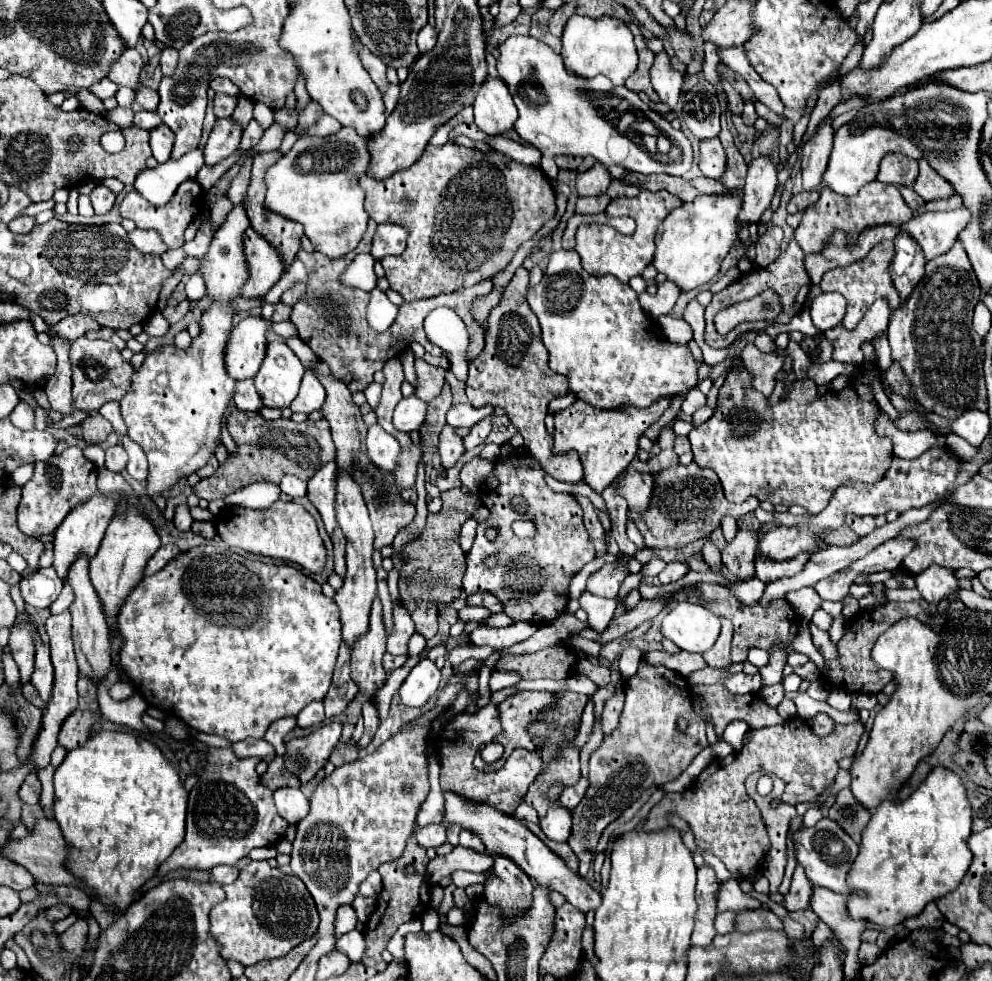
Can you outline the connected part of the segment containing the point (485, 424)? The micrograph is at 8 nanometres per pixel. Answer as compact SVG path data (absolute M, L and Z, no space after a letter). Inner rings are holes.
M491 416L483 418L481 422L477 422L477 424L471 428L469 436L465 438L465 448L467 448L467 450L473 450L473 448L477 448L479 444L483 444L485 438L489 436L491 428L493 428L493 424L491 424Z

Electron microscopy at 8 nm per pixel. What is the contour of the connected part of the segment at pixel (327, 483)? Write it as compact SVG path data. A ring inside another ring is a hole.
M335 462L325 464L313 478L307 480L307 498L319 510L329 536L333 536L335 522L337 522L335 520L335 508L337 508L335 482L337 482Z

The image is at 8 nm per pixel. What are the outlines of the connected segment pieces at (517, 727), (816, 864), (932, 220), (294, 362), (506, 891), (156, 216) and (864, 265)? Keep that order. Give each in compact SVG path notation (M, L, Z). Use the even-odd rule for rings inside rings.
M517 692L509 698L505 698L501 704L497 704L499 722L501 722L501 728L503 728L503 732L497 734L497 742L501 742L505 748L503 758L488 766L478 753L473 762L475 768L486 772L498 770L505 763L505 758L515 748L537 750L539 748L537 742L541 742L541 740L529 738L527 726L529 726L531 720L537 718L537 712L553 700L555 700L553 692Z
M821 818L813 828L799 828L793 834L793 844L797 848L797 862L803 864L807 878L815 886L823 886L827 890L839 892L839 894L851 894L853 888L847 886L847 874L859 854L859 846L839 828L837 822L831 822L829 818Z
M961 206L949 212L915 216L909 222L901 224L901 230L911 234L921 244L925 258L931 260L951 250L959 232L969 224L969 218L971 218L971 210Z
M269 342L267 356L255 376L255 386L263 404L269 408L287 408L299 392L303 374L303 364L287 344Z
M501 854L493 856L493 866L487 870L485 898L493 906L501 906L503 914L519 916L531 906L533 880L511 860Z
M187 180L187 182L183 182L183 184L177 188L173 200L171 200L167 206L161 206L161 208L149 204L137 190L131 190L131 192L123 198L123 202L121 202L121 206L119 206L119 214L121 214L123 218L133 220L133 222L137 224L137 228L153 228L153 230L157 230L157 232L161 234L161 240L165 242L165 246L167 246L169 250L175 250L175 248L181 248L181 246L185 244L183 232L185 232L185 228L195 220L195 216L199 214L201 198L203 198L203 188L199 186L197 180Z
M879 242L877 246L873 246L873 250L865 258L857 260L855 264L845 266L845 268L833 268L823 276L823 280L819 284L821 290L823 292L839 292L847 300L847 312L845 312L845 318L843 318L845 328L849 328L849 330L855 328L859 324L859 320L865 316L867 308L877 298L887 298L891 310L895 310L899 306L899 294L897 294L897 290L891 282L891 274L889 274L893 254L895 254L893 242Z

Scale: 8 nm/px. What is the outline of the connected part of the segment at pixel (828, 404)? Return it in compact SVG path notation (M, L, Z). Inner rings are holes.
M891 364L889 370L875 370L867 372L863 366L859 366L859 372L855 374L855 380L849 378L849 384L839 392L827 392L819 396L817 386L813 380L797 380L785 398L781 398L777 404L769 404L769 398L753 388L753 376L743 370L733 370L727 374L723 386L719 388L719 408L717 412L703 422L701 426L695 426L689 432L689 440L693 444L693 456L695 462L703 468L713 468L719 476L725 498L729 502L743 502L749 496L757 496L759 500L769 500L771 504L785 504L803 506L809 514L821 512L833 490L841 486L847 478L861 480L861 482L875 482L885 474L885 470L891 464L893 456L893 442L889 436L879 436L875 430L875 420L881 414L881 408L875 400L871 380L877 378L881 388L891 388L893 392L901 394L905 400L919 404L913 398L913 386L909 386L905 372Z

